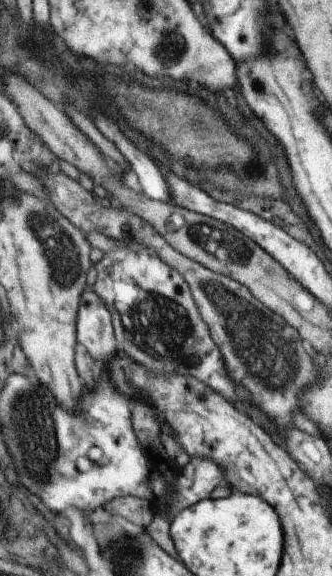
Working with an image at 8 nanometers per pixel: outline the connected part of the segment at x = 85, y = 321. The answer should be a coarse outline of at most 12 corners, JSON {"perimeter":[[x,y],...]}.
{"perimeter":[[86,286],[78,341],[94,361],[114,353],[111,313]]}

